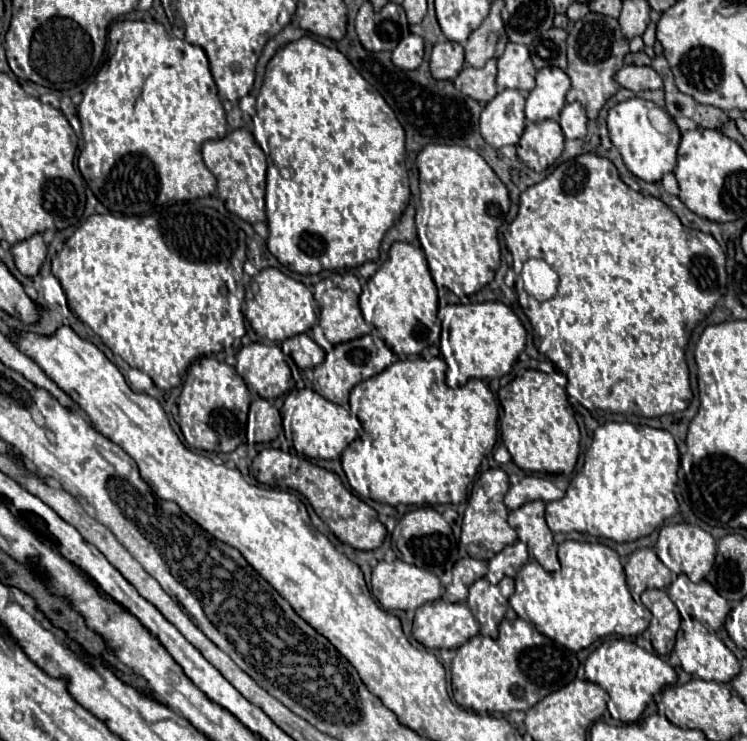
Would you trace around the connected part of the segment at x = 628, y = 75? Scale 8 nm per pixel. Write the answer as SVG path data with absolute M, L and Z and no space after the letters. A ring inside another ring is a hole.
M623 66L615 74L615 80L623 88L633 90L633 92L663 88L663 80L659 78L659 74L651 66Z

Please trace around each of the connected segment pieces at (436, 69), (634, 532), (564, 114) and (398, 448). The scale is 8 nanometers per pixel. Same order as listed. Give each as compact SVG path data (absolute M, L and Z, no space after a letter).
M437 42L429 58L431 74L437 80L453 80L465 66L463 46L457 42Z
M607 422L593 434L593 444L585 454L583 468L573 476L561 500L547 504L547 524L553 532L587 532L593 536L609 538L615 542L631 542L649 536L669 516L679 510L673 486L677 484L679 450L667 430L630 422Z
M579 102L567 104L567 106L561 110L559 126L561 126L565 138L583 138L585 132L587 132L585 108L583 108Z
M417 358L417 360L397 360L395 364L391 364L389 368L385 368L381 374L373 376L373 378L367 378L363 382L356 385L349 397L350 416L355 419L354 427L357 431L357 440L353 440L349 444L349 448L343 452L341 456L341 464L343 464L343 470L347 474L347 480L349 480L349 486L361 496L361 498L371 498L375 502L383 502L383 504L389 504L389 506L395 506L395 504L409 504L409 506L437 506L437 504L459 504L461 500L465 500L467 496L467 484L475 478L477 474L477 468L483 460L483 456L491 453L497 443L498 438L498 409L497 400L493 396L493 392L489 390L489 386L483 380L469 380L465 386L453 390L449 388L445 382L445 373L447 365L441 358L433 358L433 360L423 360L423 358Z

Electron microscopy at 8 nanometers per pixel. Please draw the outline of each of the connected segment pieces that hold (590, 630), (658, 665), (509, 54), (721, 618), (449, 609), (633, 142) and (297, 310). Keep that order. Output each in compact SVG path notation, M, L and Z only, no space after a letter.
M567 540L567 542L559 544L558 558L561 564L559 571L545 572L539 562L531 560L525 566L521 566L521 570L517 572L515 594L509 598L509 604L513 606L513 610L517 612L519 618L529 620L531 624L535 624L537 630L541 630L541 634L545 634L547 638L553 638L561 646L575 650L575 652L591 647L601 636L617 634L623 638L631 638L631 636L641 634L649 626L652 618L651 612L633 600L633 596L627 588L621 558L615 550L611 550L609 546L603 546L603 544Z
M623 638L605 640L591 652L585 662L585 678L589 682L599 684L609 694L607 709L610 715L620 722L639 720L655 692L677 682L677 674L671 664L661 660L657 654L639 648L635 642Z
M509 42L503 56L497 60L499 72L497 72L497 90L515 88L521 94L527 94L535 86L535 74L533 62L529 58L529 50L525 44L513 44Z
M679 574L677 576L677 580L675 582L671 582L671 588L667 588L667 594L669 594L669 590L671 590L671 600L675 602L675 606L681 610L681 604L683 604L683 608L689 612L689 616L691 618L695 618L695 620L699 620L703 626L709 626L709 630L721 630L723 628L723 624L725 624L725 618L727 618L727 614L729 614L729 602L725 600L725 598L721 598L719 594L717 594L717 590L707 582L707 580L701 580L701 582L691 582L685 574Z
M439 598L415 612L413 638L425 648L459 648L477 634L479 622L463 602L451 604Z
M631 98L631 100L619 102L617 106L613 106L609 110L609 116L607 116L607 128L609 128L611 142L621 152L625 166L637 178L641 178L645 182L659 182L663 174L673 172L681 139L681 132L675 123L674 127L670 127L668 130L658 131L658 129L655 129L652 124L652 112L661 112L661 108L653 102L649 102L649 100Z
M265 268L253 280L259 284L259 292L247 296L243 312L257 336L267 338L269 342L283 342L285 338L303 334L317 324L313 294L303 282L285 276L277 268Z

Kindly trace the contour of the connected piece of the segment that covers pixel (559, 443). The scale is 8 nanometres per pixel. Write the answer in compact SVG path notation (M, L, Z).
M527 370L521 378L513 380L505 388L498 391L498 400L505 410L501 420L501 440L507 446L513 462L527 472L543 472L543 474L571 474L580 454L580 431L573 418L573 408L567 400L567 379L558 371L552 373Z

